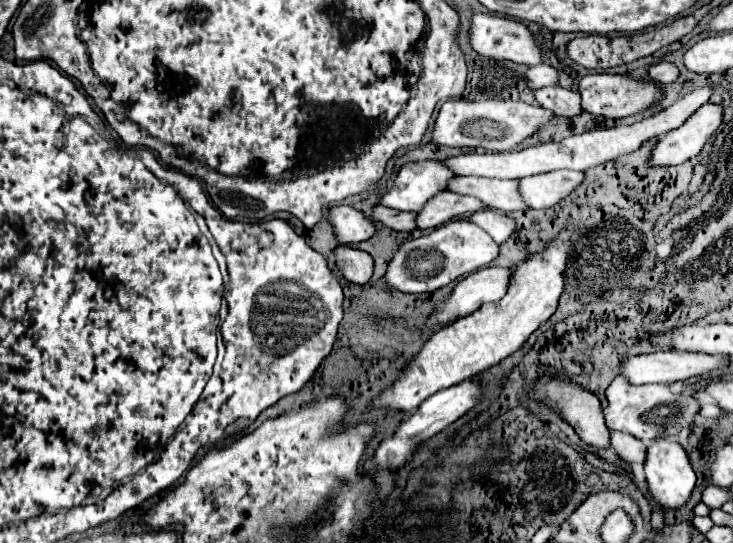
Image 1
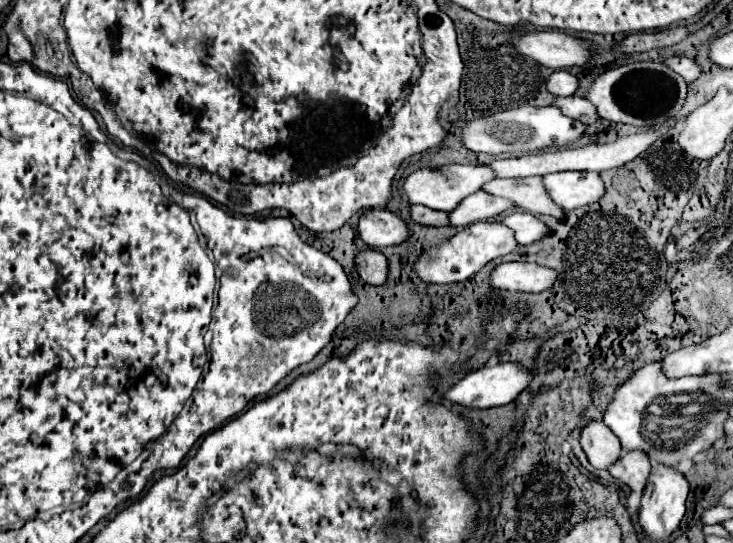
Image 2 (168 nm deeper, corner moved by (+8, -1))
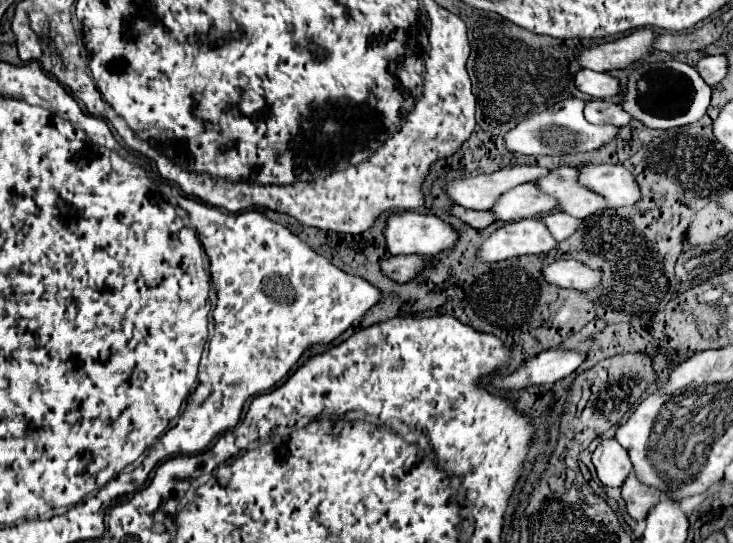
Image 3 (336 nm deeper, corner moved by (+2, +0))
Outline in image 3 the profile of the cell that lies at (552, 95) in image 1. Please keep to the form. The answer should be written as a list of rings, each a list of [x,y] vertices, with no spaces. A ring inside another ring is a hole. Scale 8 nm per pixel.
[[[590,100],[590,102],[586,102],[584,118],[592,124],[612,124],[612,126],[624,126],[632,120],[612,100]]]

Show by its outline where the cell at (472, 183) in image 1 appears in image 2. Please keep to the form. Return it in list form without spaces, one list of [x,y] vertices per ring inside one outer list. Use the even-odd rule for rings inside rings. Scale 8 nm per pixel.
[[[526,177],[526,179],[494,179],[484,185],[484,191],[512,199],[518,209],[530,211],[534,215],[552,215],[556,219],[564,219],[566,211],[560,209],[548,197],[548,191],[544,189],[542,177]]]

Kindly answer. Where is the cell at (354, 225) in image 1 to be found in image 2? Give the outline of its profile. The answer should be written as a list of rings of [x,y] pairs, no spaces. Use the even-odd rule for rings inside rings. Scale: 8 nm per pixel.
[[[368,209],[362,213],[358,233],[372,249],[400,245],[410,239],[410,229],[404,219],[388,209]]]

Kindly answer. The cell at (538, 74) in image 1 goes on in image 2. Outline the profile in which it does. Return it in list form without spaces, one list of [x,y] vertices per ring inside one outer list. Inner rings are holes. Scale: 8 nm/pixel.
[[[554,71],[546,83],[548,91],[554,95],[574,95],[580,87],[578,77],[570,75],[568,71]]]

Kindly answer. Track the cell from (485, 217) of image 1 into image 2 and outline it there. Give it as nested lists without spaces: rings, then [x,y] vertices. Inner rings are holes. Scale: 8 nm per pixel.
[[[514,211],[514,213],[506,215],[506,217],[502,217],[502,223],[508,225],[514,231],[520,245],[534,243],[534,241],[538,241],[538,239],[542,239],[542,237],[546,237],[550,233],[550,229],[548,229],[548,225],[544,221],[540,221],[532,213],[524,213],[524,211],[522,213]]]

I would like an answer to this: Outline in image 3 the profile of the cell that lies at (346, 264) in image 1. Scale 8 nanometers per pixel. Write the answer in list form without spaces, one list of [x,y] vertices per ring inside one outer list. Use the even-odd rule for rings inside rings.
[[[400,254],[400,256],[390,256],[390,258],[382,260],[380,270],[388,278],[392,278],[394,282],[402,284],[402,282],[412,280],[418,274],[418,270],[424,268],[424,262],[426,262],[424,256],[420,258],[420,256],[404,256],[404,254]]]

